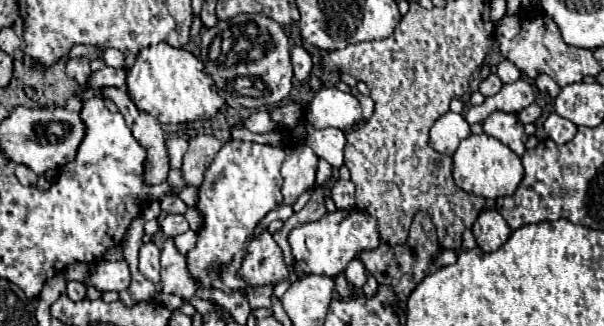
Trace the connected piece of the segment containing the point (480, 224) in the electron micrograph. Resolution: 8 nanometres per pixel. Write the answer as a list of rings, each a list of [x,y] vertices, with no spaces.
[[[488,209],[488,211],[482,211],[482,215],[476,219],[472,233],[476,237],[478,247],[482,251],[490,253],[490,251],[496,251],[498,247],[502,247],[502,243],[506,243],[512,229],[502,219],[502,215],[498,215],[498,211]]]

